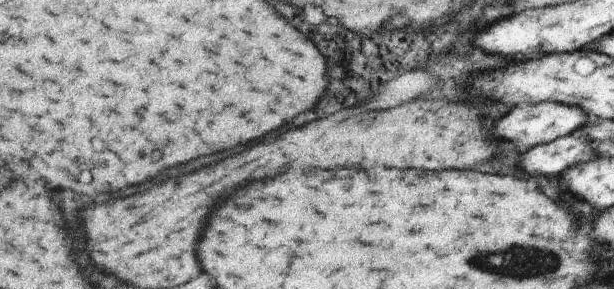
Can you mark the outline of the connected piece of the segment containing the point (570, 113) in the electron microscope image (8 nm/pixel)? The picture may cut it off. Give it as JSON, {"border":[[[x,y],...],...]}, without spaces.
{"border":[[[540,102],[537,104],[522,104],[508,109],[503,114],[498,125],[494,127],[494,135],[506,139],[508,143],[514,143],[518,149],[524,147],[524,151],[538,144],[543,144],[557,137],[571,134],[578,129],[580,124],[585,124],[586,115],[581,109],[554,102]]]}

